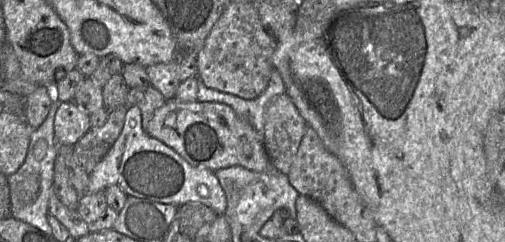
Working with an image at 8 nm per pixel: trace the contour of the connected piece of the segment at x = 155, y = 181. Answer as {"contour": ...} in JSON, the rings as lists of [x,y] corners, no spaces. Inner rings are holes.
{"contour":[[[132,105],[127,110],[123,130],[90,174],[88,192],[103,191],[111,185],[119,186],[128,196],[180,206],[199,202],[210,207],[218,216],[227,208],[225,192],[215,172],[202,166],[194,166],[162,141],[151,137],[142,125],[141,110]]]}

